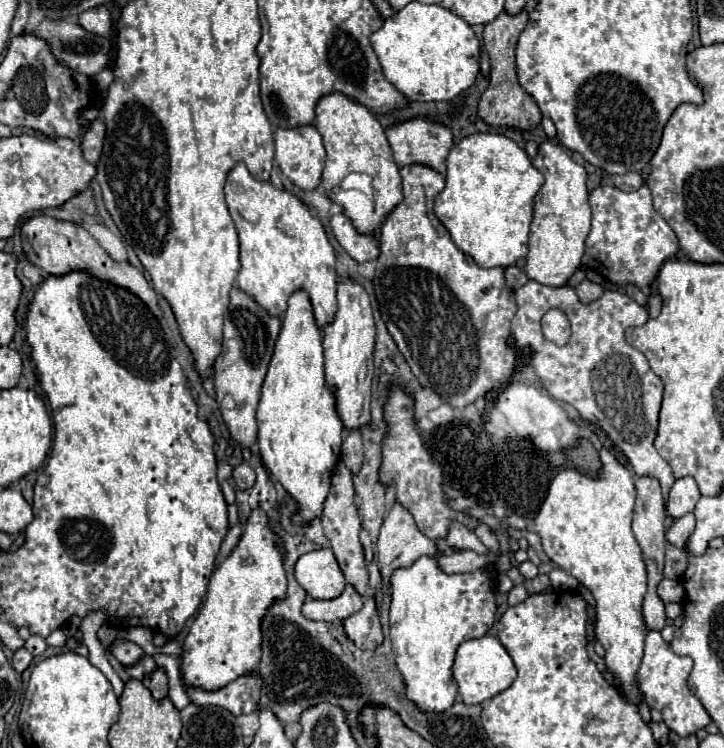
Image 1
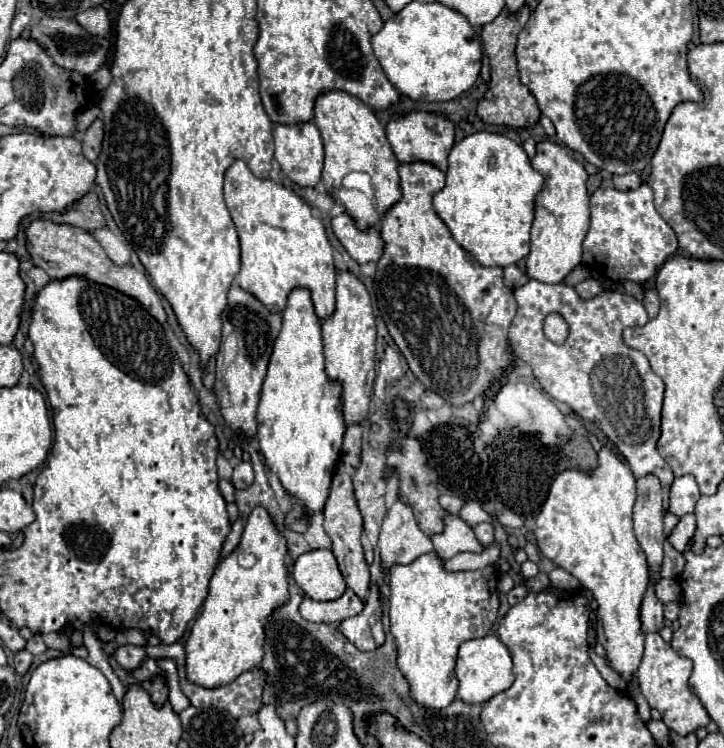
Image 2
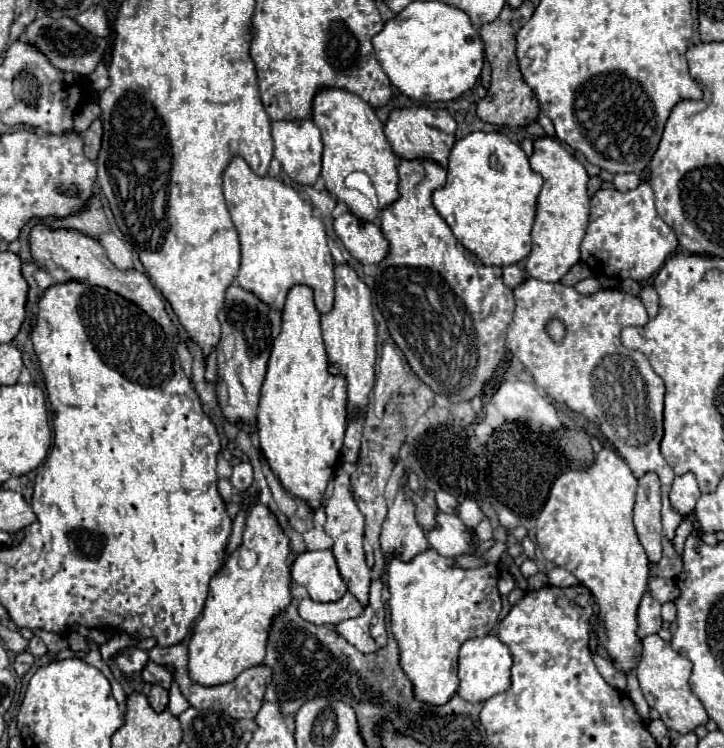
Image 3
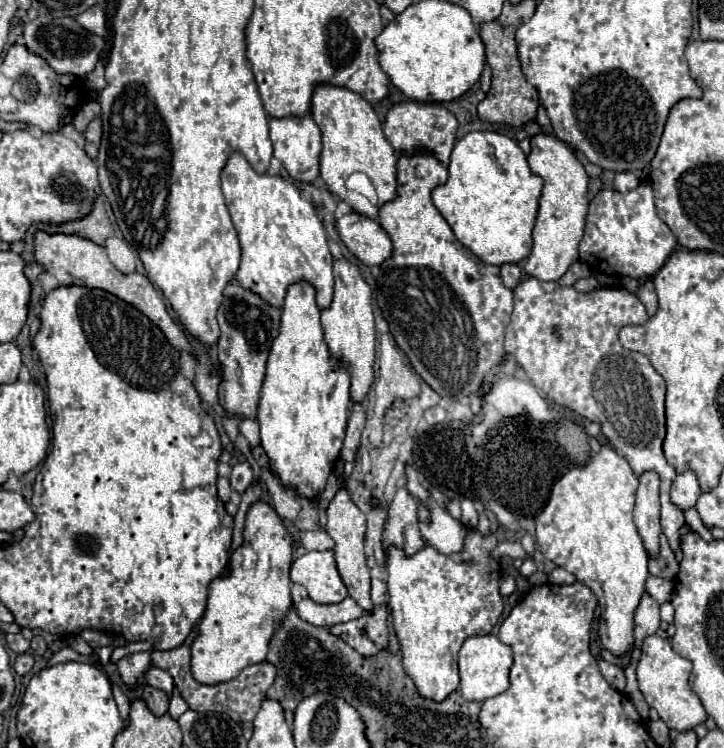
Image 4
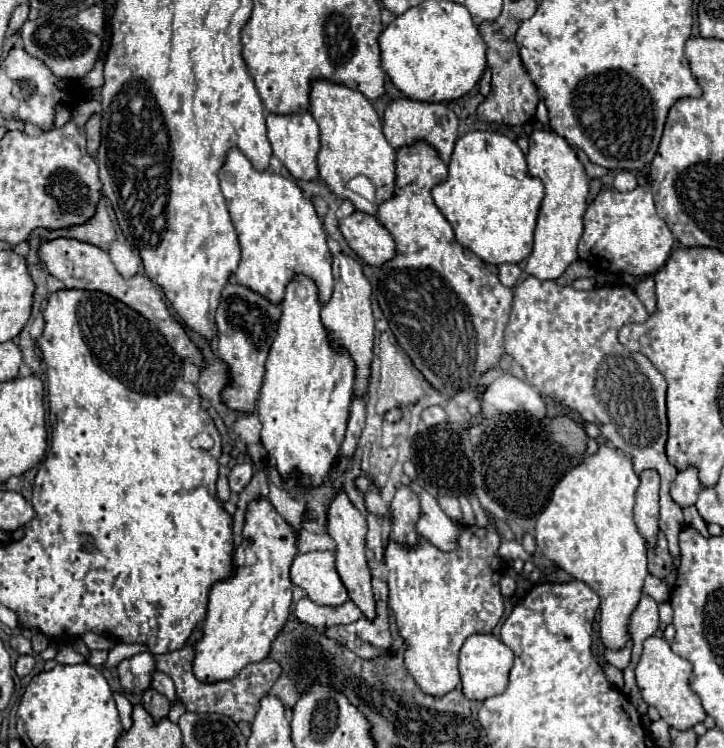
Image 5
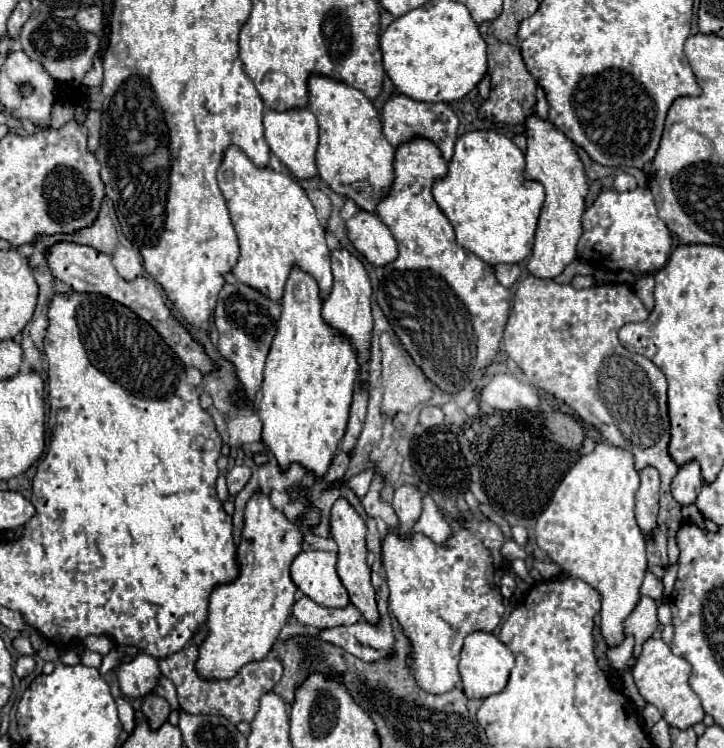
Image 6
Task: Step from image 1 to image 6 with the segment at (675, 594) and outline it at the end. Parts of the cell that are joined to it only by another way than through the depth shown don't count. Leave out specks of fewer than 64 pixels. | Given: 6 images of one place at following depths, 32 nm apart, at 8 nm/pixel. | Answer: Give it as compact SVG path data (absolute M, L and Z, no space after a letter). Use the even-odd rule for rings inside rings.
M646 572L646 578L644 578L644 584L642 584L640 592L644 596L654 598L654 600L664 600L664 584L662 584L660 578L652 576L652 572Z

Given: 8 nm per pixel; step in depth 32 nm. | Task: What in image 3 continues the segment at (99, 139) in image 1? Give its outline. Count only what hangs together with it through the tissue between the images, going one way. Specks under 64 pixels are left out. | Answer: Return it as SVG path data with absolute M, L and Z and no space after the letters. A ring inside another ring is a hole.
M94 120L90 124L90 128L82 134L82 140L84 140L84 154L90 160L96 160L96 156L100 152L100 142L102 142L102 122Z

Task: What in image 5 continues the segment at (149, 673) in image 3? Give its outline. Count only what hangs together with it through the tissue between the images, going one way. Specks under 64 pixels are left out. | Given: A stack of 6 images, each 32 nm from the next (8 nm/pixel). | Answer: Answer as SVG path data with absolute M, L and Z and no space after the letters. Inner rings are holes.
M154 670L150 678L152 678L152 680L150 680L152 688L156 688L158 692L164 692L164 696L168 696L170 700L174 700L174 698L176 698L174 682L172 682L172 678L170 678L168 674L164 674L164 672L160 672L160 670Z

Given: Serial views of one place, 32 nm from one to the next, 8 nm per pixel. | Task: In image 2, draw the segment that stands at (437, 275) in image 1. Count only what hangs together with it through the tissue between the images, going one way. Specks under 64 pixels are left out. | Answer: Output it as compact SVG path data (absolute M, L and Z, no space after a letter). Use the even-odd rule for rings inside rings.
M412 162L412 164L402 164L400 166L400 178L402 178L402 200L398 204L394 204L382 218L382 224L380 224L380 236L384 240L384 254L382 258L378 260L376 264L376 276L374 276L374 290L376 290L376 300L378 300L378 308L380 308L380 314L388 326L388 332L390 336L394 338L396 346L400 348L400 352L404 354L410 370L414 372L414 376L426 386L430 388L432 392L440 394L448 404L452 406L464 406L466 402L472 402L476 396L482 396L486 392L486 388L490 388L492 382L500 380L504 376L504 372L512 366L512 350L506 342L508 338L508 326L516 314L516 300L514 300L514 294L510 288L504 286L504 278L502 278L502 268L484 268L480 264L476 264L476 260L466 252L462 250L456 240L452 238L450 230L446 228L446 224L438 218L438 214L434 212L432 208L432 198L436 192L440 192L444 188L444 174L434 168L432 164L426 164L426 162Z

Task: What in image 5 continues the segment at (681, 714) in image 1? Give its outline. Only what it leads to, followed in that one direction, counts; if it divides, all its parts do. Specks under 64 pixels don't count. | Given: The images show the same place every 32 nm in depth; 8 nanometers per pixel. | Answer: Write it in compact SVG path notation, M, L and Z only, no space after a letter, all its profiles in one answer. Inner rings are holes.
M650 636L644 640L644 652L636 666L636 682L642 692L642 698L648 706L654 706L660 712L660 718L676 730L688 730L698 722L704 722L706 712L700 704L700 698L690 688L688 680L692 674L692 664L672 652L670 644L664 638Z

